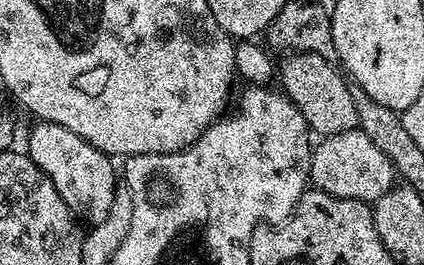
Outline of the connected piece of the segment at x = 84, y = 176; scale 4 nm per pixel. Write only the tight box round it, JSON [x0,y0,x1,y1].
[26,122,118,225]

